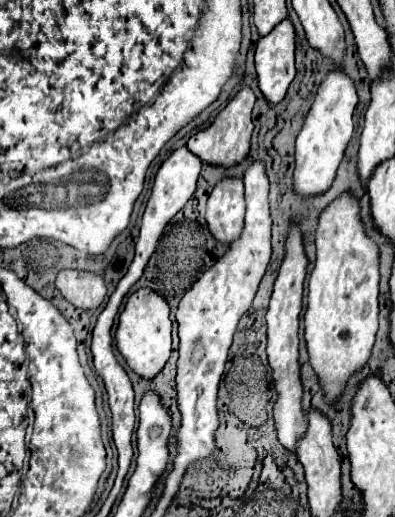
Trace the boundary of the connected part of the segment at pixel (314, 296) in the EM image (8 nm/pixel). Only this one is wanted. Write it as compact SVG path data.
M350 191L340 193L318 217L316 263L308 283L306 343L310 363L326 389L326 399L336 401L348 377L366 365L378 331L378 245L366 233L360 217L360 199Z

